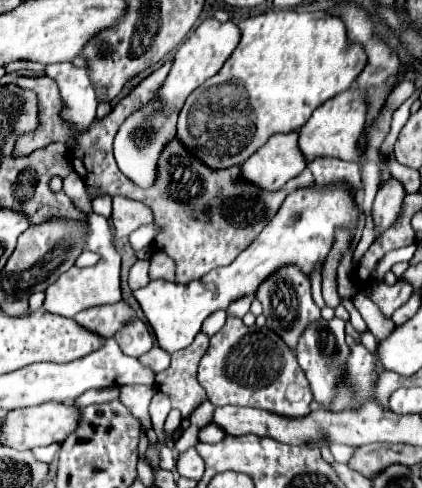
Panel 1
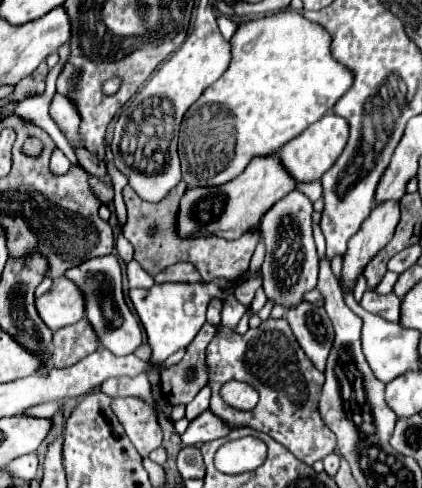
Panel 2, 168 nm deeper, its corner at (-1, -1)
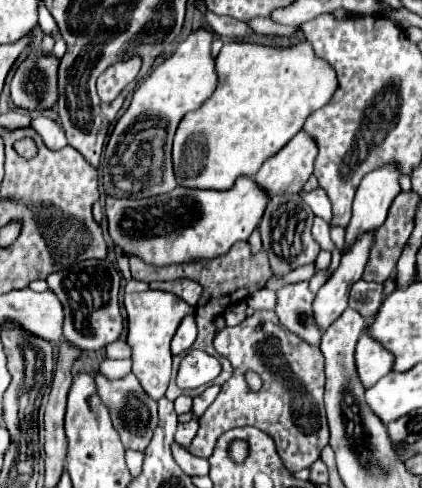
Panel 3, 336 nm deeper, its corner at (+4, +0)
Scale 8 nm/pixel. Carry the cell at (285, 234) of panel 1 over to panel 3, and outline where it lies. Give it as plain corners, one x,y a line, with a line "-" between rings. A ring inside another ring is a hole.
145,291
139,295
125,295
127,309
127,345
131,347
133,373
149,397
161,399
171,379
171,337
175,335
181,319
193,313
193,307
183,303
179,297
165,291

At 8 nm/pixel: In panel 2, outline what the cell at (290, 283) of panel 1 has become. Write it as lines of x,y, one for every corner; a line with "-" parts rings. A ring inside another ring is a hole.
298,190
278,200
260,220
262,238
266,244
266,258
262,264
264,292
284,310
304,302
304,294
316,288
318,278
318,254
312,238
312,202

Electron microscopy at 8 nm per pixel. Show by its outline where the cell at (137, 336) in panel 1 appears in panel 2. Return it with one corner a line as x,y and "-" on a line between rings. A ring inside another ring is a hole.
114,254
98,256
82,262
80,266
74,266
66,272
66,278
76,282
86,298
86,318
94,326
100,344
110,350
114,356
126,356
132,354
142,344
142,326
138,318
130,312
126,306
124,294
122,294
122,276
120,276
120,264

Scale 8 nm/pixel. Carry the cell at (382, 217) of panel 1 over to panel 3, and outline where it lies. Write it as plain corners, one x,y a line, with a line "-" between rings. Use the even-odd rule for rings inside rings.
373,233
359,237
351,245
351,249
341,257
341,263
331,275
331,279
315,295
313,317
321,331
325,331
347,309
349,289
353,287
355,281
361,279
365,263
369,259
371,239
373,239

